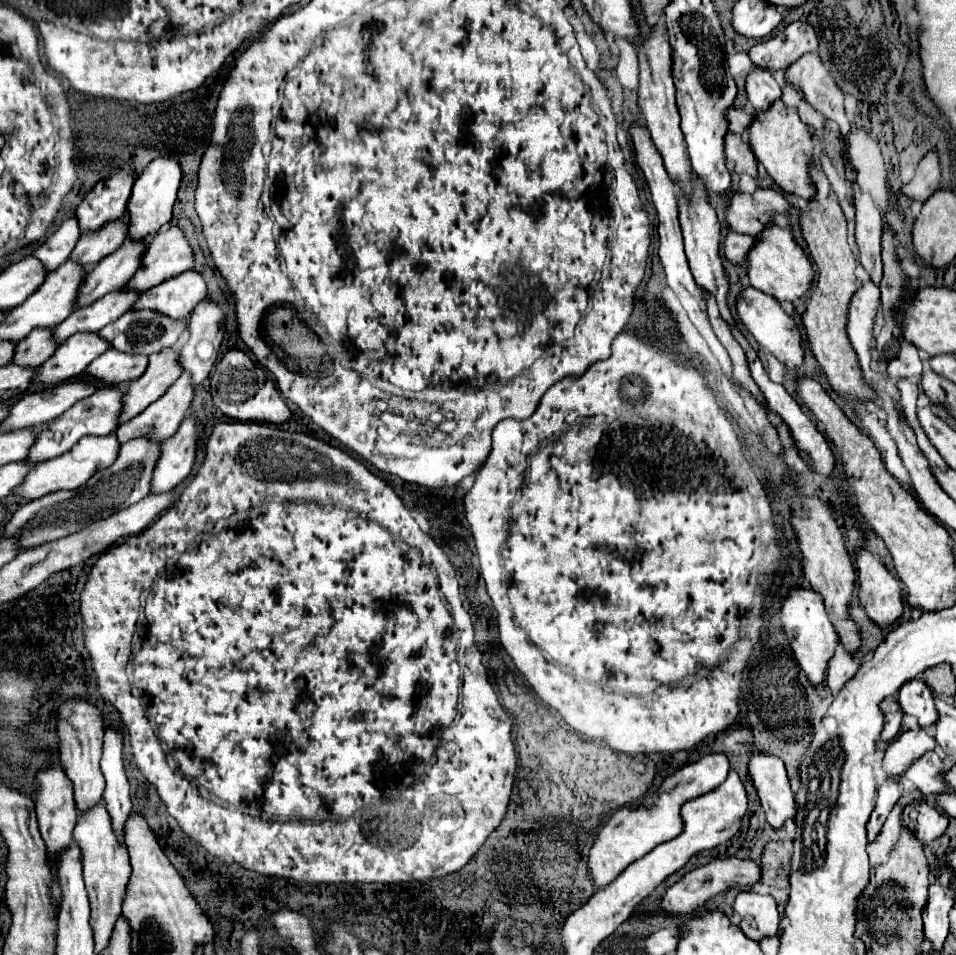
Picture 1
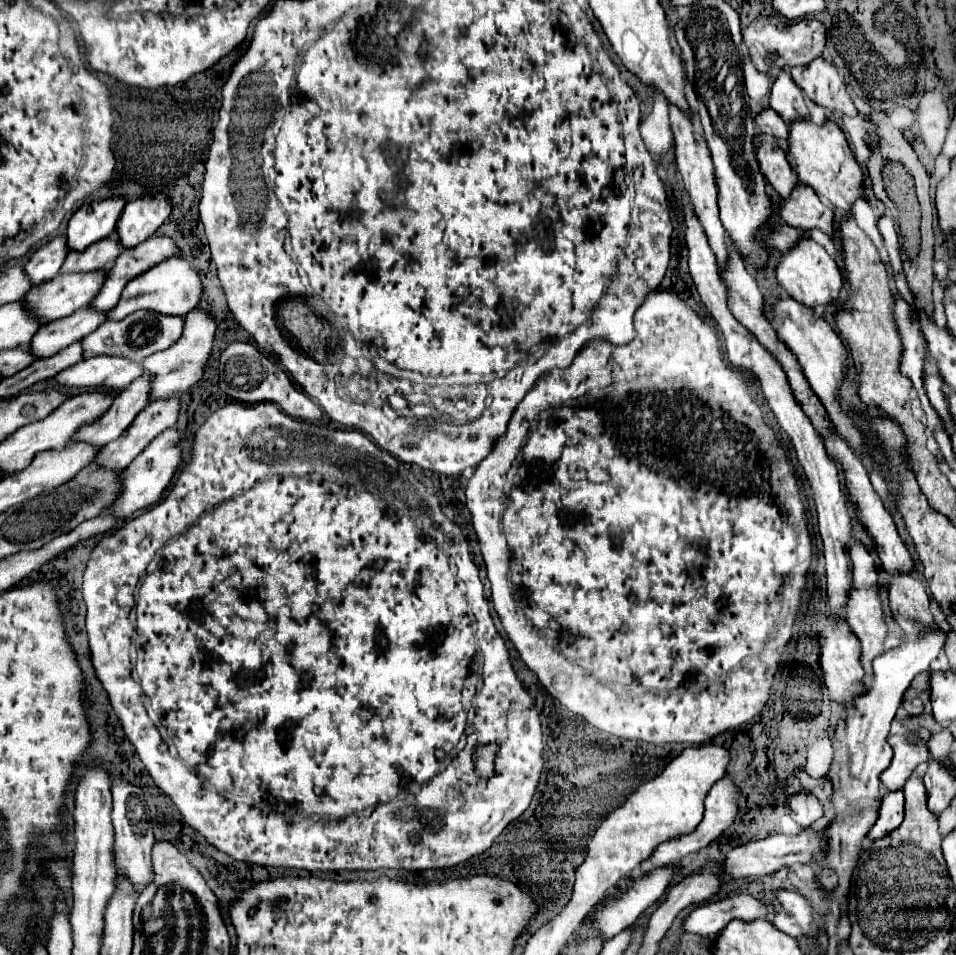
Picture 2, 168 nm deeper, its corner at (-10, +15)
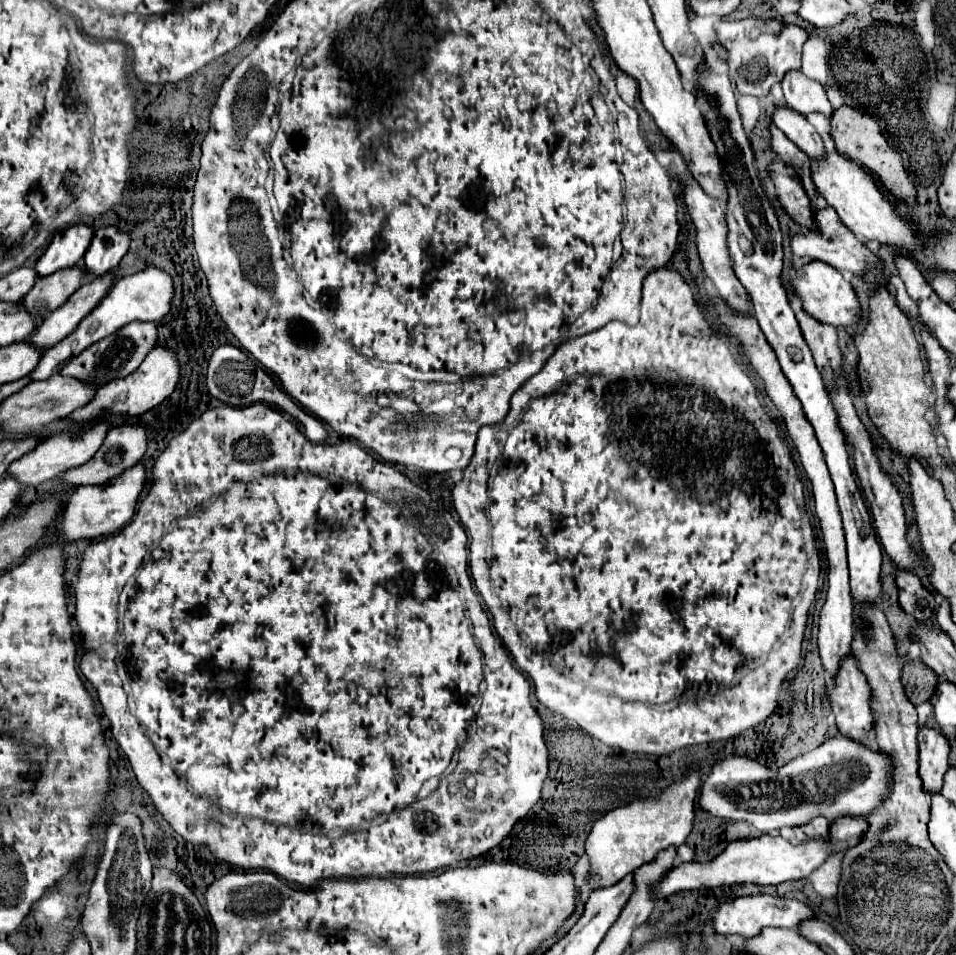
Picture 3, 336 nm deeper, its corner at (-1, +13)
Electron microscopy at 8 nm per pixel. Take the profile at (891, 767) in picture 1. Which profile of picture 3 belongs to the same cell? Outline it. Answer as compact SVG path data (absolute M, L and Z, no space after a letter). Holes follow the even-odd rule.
M847 737L827 739L821 747L775 771L745 755L717 759L701 783L699 807L709 815L747 821L761 833L771 833L783 827L801 827L821 815L831 821L845 815L867 815L879 805L883 795L887 795L889 779L891 761L887 755L879 755Z

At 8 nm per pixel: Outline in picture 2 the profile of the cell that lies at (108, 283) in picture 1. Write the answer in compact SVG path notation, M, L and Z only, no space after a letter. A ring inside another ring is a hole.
M58 273L52 281L32 287L26 293L26 301L42 321L54 321L88 307L88 301L96 297L104 273Z

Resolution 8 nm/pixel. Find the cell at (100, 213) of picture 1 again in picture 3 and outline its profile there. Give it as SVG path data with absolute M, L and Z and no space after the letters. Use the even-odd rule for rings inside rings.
M75 225L63 233L57 233L35 265L37 277L47 277L53 275L55 271L77 265L83 259L91 239L93 229L87 225Z

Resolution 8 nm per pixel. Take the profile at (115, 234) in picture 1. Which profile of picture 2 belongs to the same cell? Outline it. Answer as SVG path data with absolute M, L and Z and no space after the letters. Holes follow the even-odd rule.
M116 235L104 237L104 241L94 243L92 247L84 251L70 251L60 273L88 273L88 271L98 271L106 269L116 261L120 255L120 241L116 241Z

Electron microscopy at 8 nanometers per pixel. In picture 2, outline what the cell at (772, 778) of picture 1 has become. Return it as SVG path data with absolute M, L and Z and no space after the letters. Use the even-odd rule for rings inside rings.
M800 789L800 791L792 793L792 797L788 797L786 809L800 827L810 827L814 821L818 821L824 815L820 801L812 793L804 793L804 789Z

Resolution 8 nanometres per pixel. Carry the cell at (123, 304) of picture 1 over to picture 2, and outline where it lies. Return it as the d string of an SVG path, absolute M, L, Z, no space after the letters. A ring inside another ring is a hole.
M88 307L78 309L76 313L62 317L60 321L50 321L48 325L40 327L30 341L30 349L38 359L50 357L60 349L68 347L70 343L76 343L88 333L92 333L106 319L108 313L92 313L92 309Z

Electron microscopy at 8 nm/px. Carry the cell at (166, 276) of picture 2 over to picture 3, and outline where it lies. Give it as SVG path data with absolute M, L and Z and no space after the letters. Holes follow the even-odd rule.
M147 267L139 273L133 273L133 275L127 275L127 277L121 277L111 289L109 293L101 299L99 307L95 307L79 325L77 329L67 337L63 339L61 343L49 347L37 367L29 373L31 381L43 381L43 379L49 379L51 375L59 373L71 357L79 355L83 349L87 349L89 345L113 335L117 329L125 327L127 323L131 321L159 321L161 317L165 317L169 313L169 305L171 305L171 299L173 299L173 279L169 275L165 275L165 271L161 269L155 269L155 267Z

